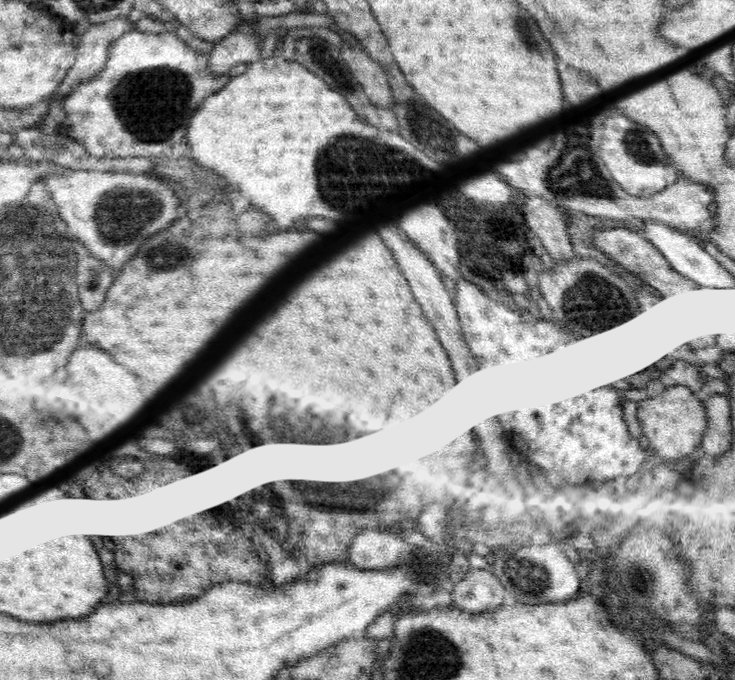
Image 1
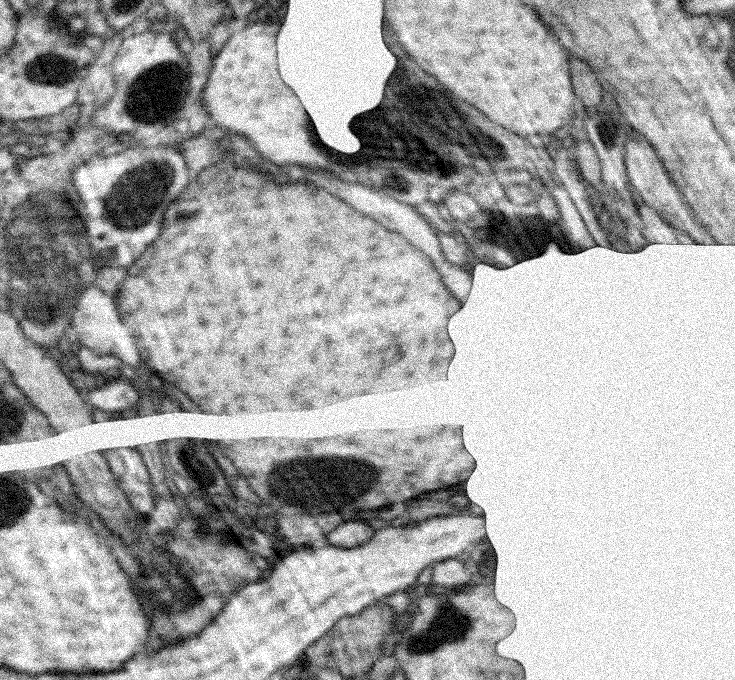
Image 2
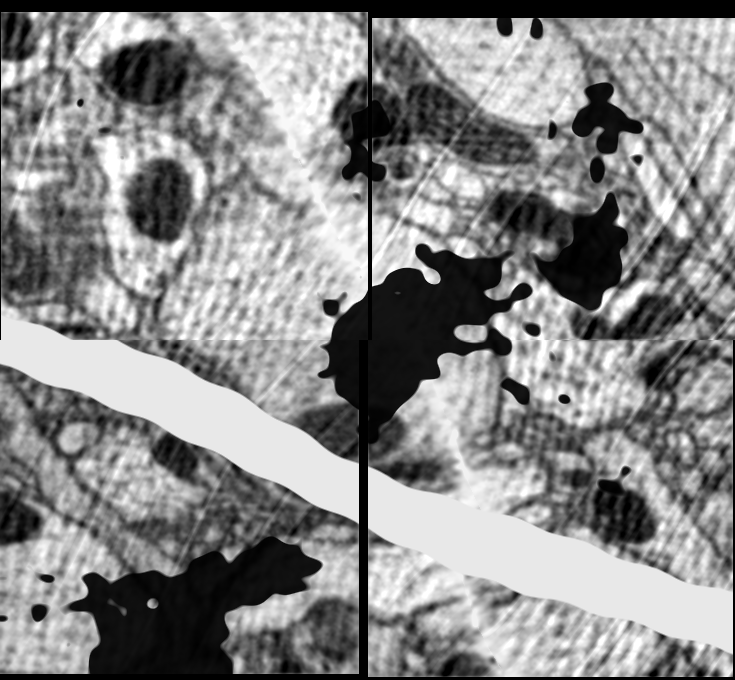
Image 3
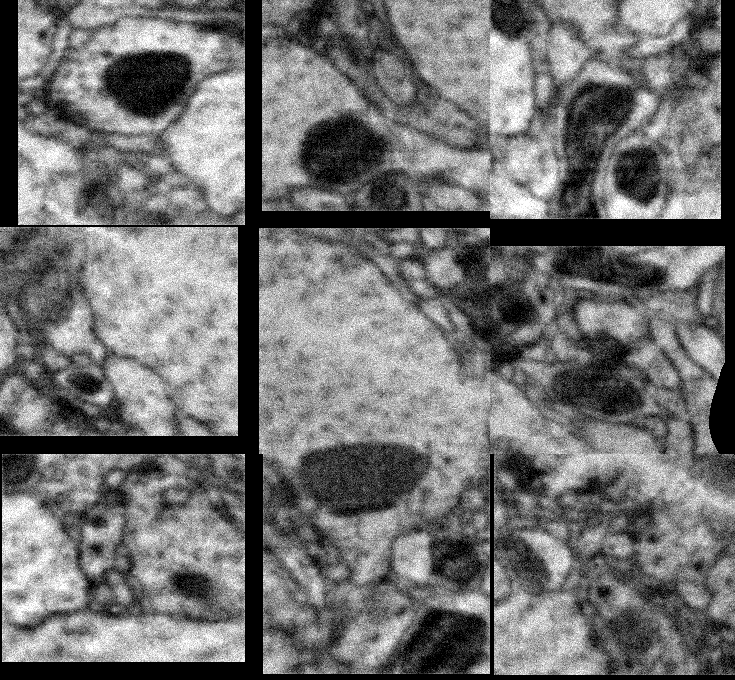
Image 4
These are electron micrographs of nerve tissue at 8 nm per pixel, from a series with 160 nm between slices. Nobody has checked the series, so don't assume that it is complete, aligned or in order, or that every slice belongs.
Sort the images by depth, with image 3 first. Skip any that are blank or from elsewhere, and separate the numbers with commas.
3, 2, 1, 4

